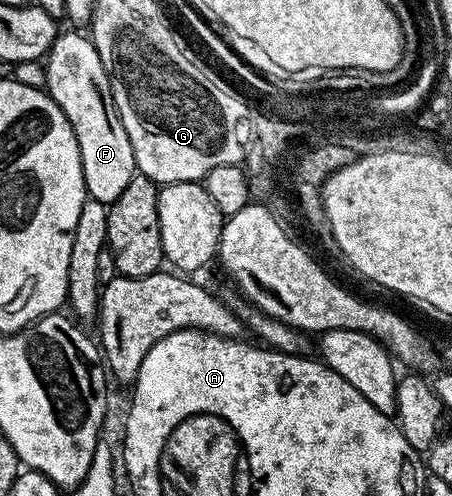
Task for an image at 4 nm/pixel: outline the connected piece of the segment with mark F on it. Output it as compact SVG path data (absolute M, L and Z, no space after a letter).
M68 31L65 35L64 32L57 34L52 49L46 56L46 68L46 90L64 110L64 115L76 134L85 192L91 198L111 205L118 193L130 185L137 169L134 149L130 145L130 137L126 137L126 129L114 105L108 71L102 65L102 57L98 57L98 49L87 34L79 35L76 31Z

